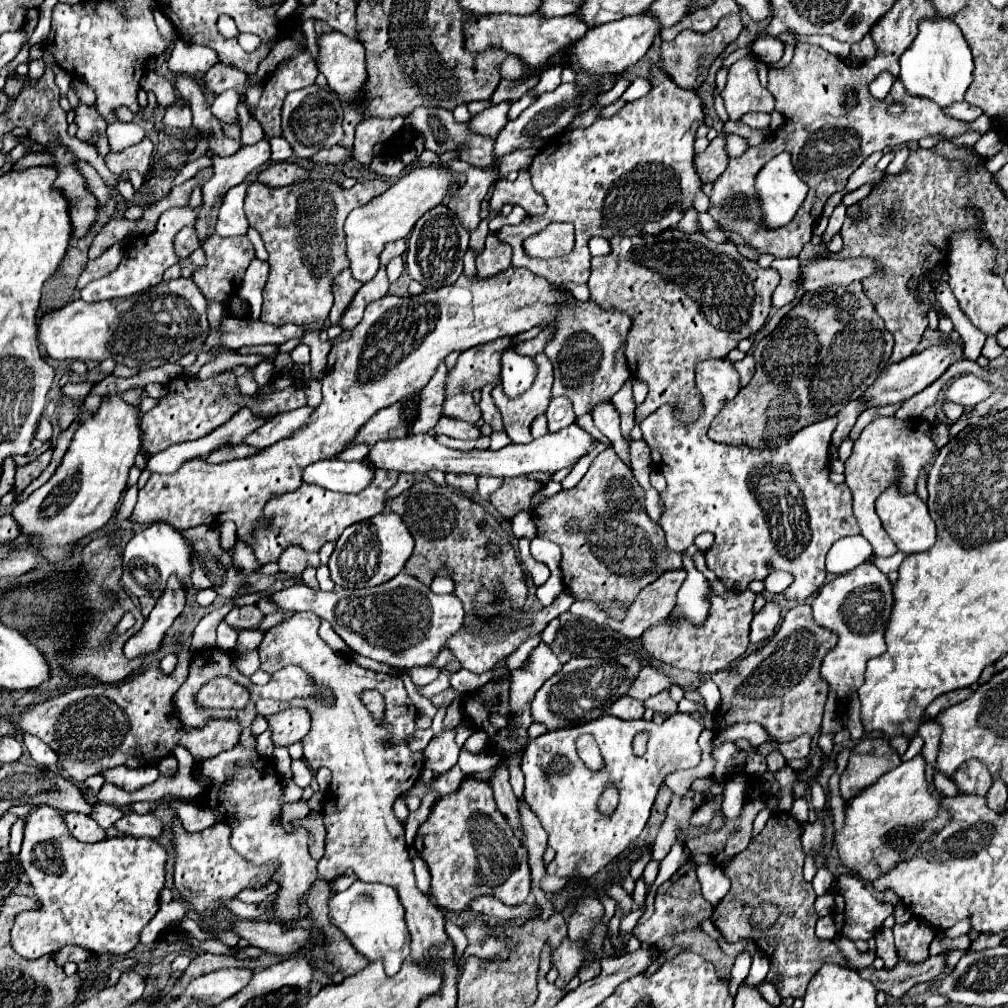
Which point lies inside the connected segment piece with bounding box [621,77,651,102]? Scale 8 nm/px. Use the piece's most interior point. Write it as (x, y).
(636, 90)

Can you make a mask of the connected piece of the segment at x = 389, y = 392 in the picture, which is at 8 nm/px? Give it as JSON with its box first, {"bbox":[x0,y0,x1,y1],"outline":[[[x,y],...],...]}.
{"bbox":[132,266,632,544],"outline":[[[510,266],[508,270],[480,280],[472,278],[468,280],[464,274],[450,286],[442,286],[438,290],[426,290],[418,296],[398,298],[398,296],[384,296],[376,302],[370,302],[364,310],[362,322],[352,330],[350,338],[336,342],[328,354],[328,368],[322,382],[322,404],[312,412],[308,418],[308,424],[298,428],[290,438],[284,438],[264,450],[260,450],[254,456],[232,460],[224,464],[208,464],[202,458],[190,460],[178,468],[174,474],[152,474],[148,484],[140,488],[138,502],[132,512],[134,522],[152,522],[152,520],[168,520],[170,524],[176,524],[178,530],[208,524],[216,526],[226,520],[232,520],[238,526],[238,538],[252,544],[252,524],[260,516],[264,504],[268,498],[284,492],[292,492],[302,486],[302,470],[318,460],[330,460],[336,458],[340,452],[346,450],[346,446],[356,438],[358,430],[382,408],[394,404],[396,400],[402,400],[418,390],[422,390],[430,378],[434,376],[438,364],[452,352],[452,350],[468,350],[482,342],[492,342],[496,338],[504,336],[516,336],[522,332],[532,330],[534,326],[548,328],[554,324],[554,334],[546,342],[544,354],[554,364],[554,398],[556,396],[568,396],[574,404],[576,416],[582,416],[590,412],[598,402],[610,400],[612,394],[616,394],[622,384],[632,376],[624,346],[626,336],[632,326],[632,318],[626,312],[620,310],[602,310],[596,302],[586,300],[580,302],[572,296],[572,304],[568,302],[570,290],[564,286],[550,284],[546,278],[536,276],[524,268]]]}

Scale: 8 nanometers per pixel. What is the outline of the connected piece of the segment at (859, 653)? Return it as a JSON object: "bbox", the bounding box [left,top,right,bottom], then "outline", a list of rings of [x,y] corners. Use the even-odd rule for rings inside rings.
{"bbox":[812,564,892,698],"outline":[[[862,564],[818,590],[812,602],[814,620],[838,634],[838,646],[824,658],[820,674],[824,676],[824,680],[828,680],[830,688],[836,690],[838,698],[848,698],[850,688],[858,690],[864,680],[866,662],[886,650],[884,630],[892,612],[892,602],[892,584],[888,582],[886,574],[880,572],[874,564]],[[870,602],[878,602],[878,606]]]}

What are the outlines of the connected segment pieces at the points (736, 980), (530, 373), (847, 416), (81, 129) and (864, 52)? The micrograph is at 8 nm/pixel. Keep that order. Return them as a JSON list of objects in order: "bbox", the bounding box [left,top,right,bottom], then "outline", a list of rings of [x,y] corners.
[{"bbox":[730,954,752,996],"outline":[[[744,954],[744,956],[738,956],[736,962],[734,962],[734,968],[732,968],[732,984],[730,984],[730,994],[736,996],[740,984],[744,982],[744,978],[748,976],[748,970],[750,970],[750,962],[752,962],[752,956],[750,954]]]},{"bbox":[502,348,536,396],"outline":[[[506,348],[502,354],[502,386],[508,396],[518,396],[534,380],[536,366],[532,358],[516,354],[512,348]]]},{"bbox":[832,400,862,448],"outline":[[[852,400],[846,408],[842,408],[842,410],[836,414],[838,426],[836,426],[834,436],[832,436],[832,444],[834,444],[836,448],[840,448],[840,444],[848,438],[848,434],[850,434],[850,430],[852,430],[852,426],[854,426],[854,422],[856,422],[856,418],[858,418],[860,412],[862,412],[862,410],[860,410],[858,400]]]},{"bbox":[76,104,106,144],"outline":[[[78,104],[76,106],[76,138],[90,142],[92,144],[92,134],[94,132],[106,132],[106,122],[102,120],[102,116],[96,112],[94,106],[86,106],[86,104]]]},{"bbox":[851,36,876,60],"outline":[[[864,36],[862,42],[851,45],[851,56],[856,56],[858,60],[870,60],[876,56],[876,46],[872,36]]]}]

